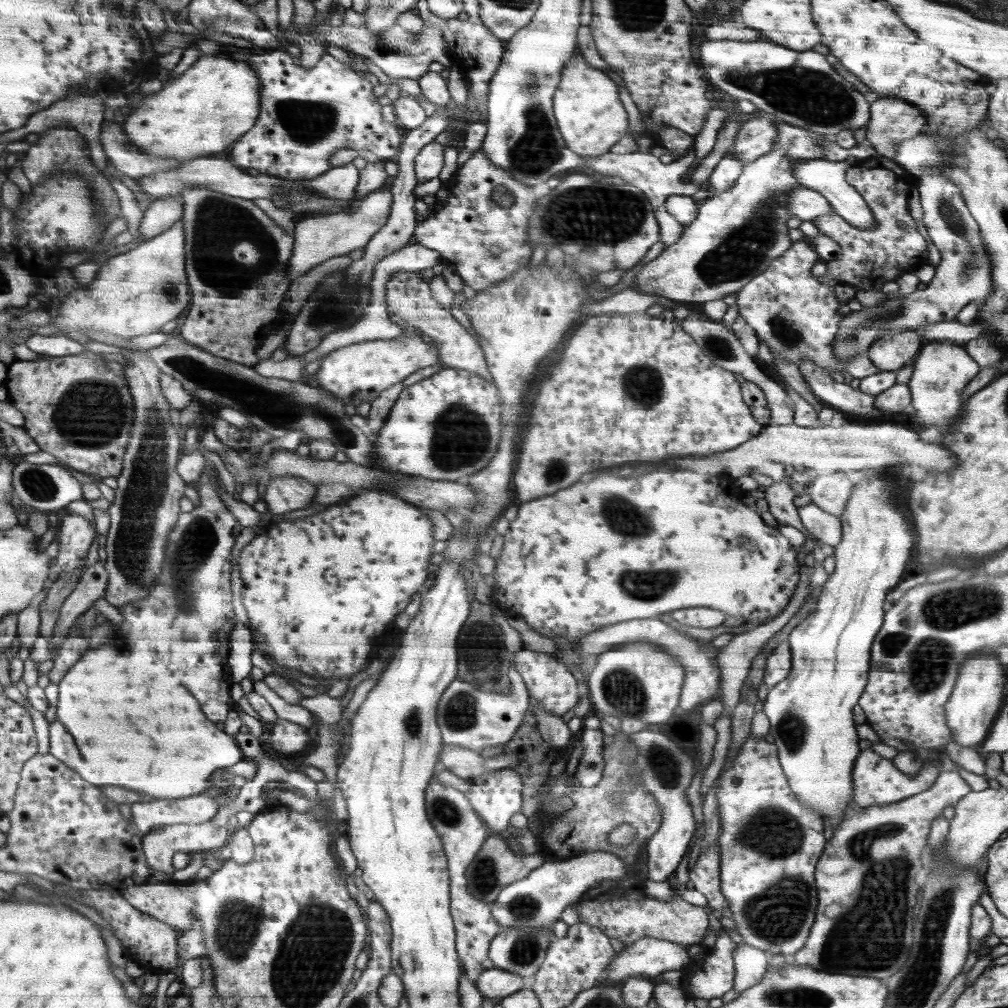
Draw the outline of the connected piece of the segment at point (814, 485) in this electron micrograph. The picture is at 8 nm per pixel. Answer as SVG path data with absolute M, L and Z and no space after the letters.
M836 471L818 475L806 488L811 496L811 502L822 510L840 518L846 501L852 493L854 484L844 471Z

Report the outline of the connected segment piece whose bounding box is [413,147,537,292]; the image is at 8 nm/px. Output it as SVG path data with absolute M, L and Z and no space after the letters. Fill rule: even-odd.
M482 147L443 186L451 193L446 202L436 206L434 214L417 221L413 236L416 244L439 252L442 261L464 284L478 292L499 287L520 267L528 266L526 262L534 254L534 248L527 244L527 230L537 206L532 187L521 184L493 164ZM492 246L498 248L498 254L492 254Z

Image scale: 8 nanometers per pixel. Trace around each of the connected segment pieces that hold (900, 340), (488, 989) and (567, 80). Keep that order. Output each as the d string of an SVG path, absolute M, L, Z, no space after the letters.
M906 330L898 333L884 333L868 347L872 364L880 371L899 371L914 360L923 347L919 332Z
M498 967L486 970L478 980L476 987L480 993L488 998L504 998L518 990L526 988L526 980L532 982L532 978L524 978L518 974L504 971Z
M584 58L567 63L554 98L555 120L568 140L567 148L582 156L602 156L628 132L626 110L618 94L618 84Z

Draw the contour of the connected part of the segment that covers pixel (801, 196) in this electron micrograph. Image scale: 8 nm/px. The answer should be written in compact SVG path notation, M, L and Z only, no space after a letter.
M802 186L791 191L788 202L792 217L798 217L802 221L814 221L833 212L828 199L822 193Z

